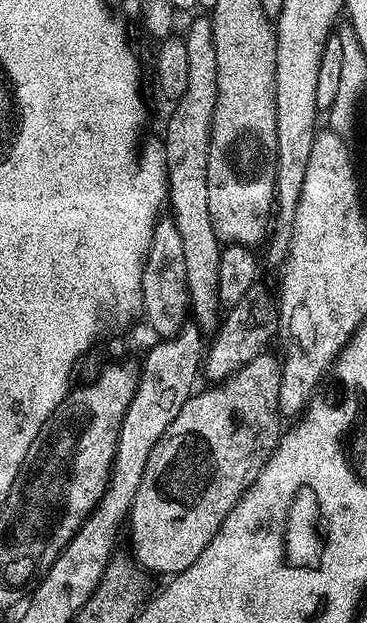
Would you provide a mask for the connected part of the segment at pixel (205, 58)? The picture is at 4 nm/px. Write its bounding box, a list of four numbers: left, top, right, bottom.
[161,17,221,332]

